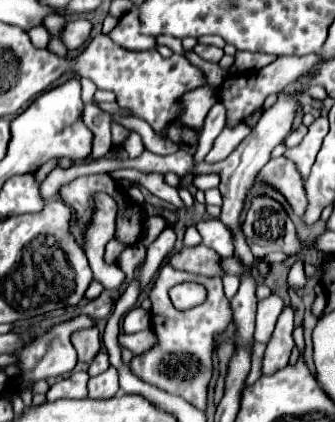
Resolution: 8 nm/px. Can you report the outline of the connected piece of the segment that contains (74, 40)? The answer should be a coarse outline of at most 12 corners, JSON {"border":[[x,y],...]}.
{"border":[[67,22],[59,38],[73,52],[85,44],[91,22]]}

